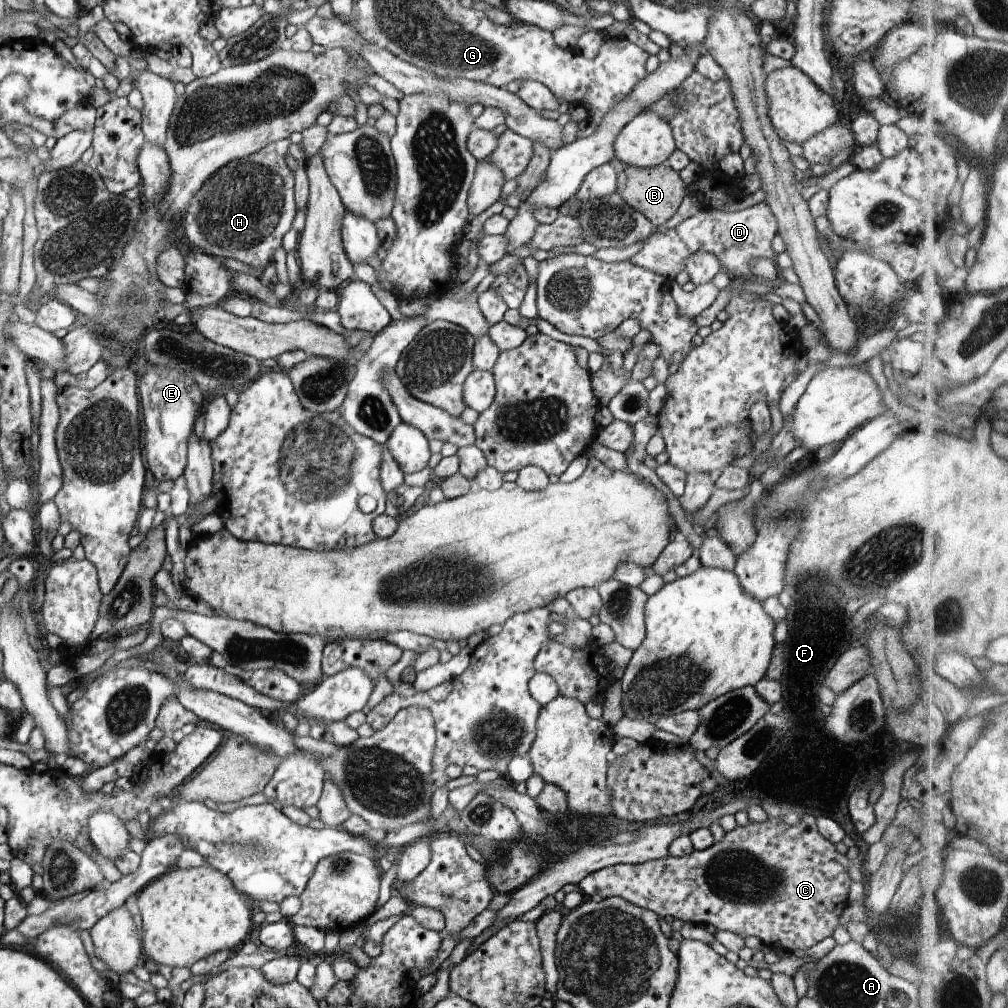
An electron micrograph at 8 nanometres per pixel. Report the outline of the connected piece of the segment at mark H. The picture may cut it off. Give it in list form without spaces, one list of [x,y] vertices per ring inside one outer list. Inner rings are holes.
[[[288,139],[272,142],[246,158],[222,166],[202,184],[188,204],[180,225],[194,249],[220,260],[232,258],[258,270],[274,263],[274,253],[282,247],[284,235],[292,229],[297,211],[294,176],[285,162],[290,144]]]

